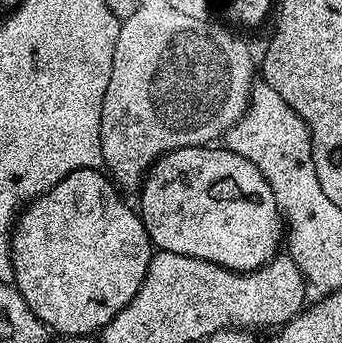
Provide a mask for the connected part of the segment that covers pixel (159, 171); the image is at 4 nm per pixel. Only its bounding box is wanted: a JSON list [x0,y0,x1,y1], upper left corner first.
[140,144,284,270]

